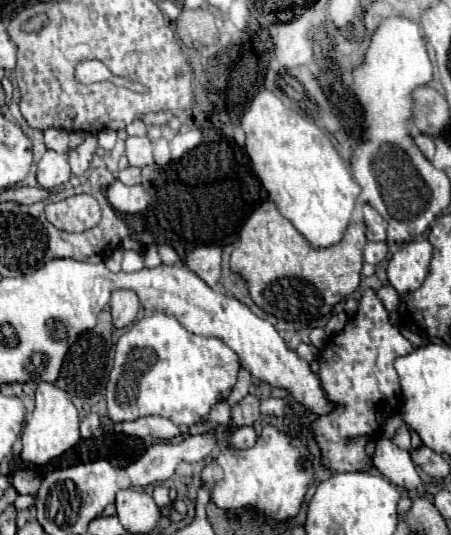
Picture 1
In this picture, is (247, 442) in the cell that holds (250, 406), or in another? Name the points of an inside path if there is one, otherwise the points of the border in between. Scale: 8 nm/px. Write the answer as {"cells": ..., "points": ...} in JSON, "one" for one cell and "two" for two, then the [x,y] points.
{"cells":"two","points":[[231,432],[238,430],[241,426],[253,425]]}

